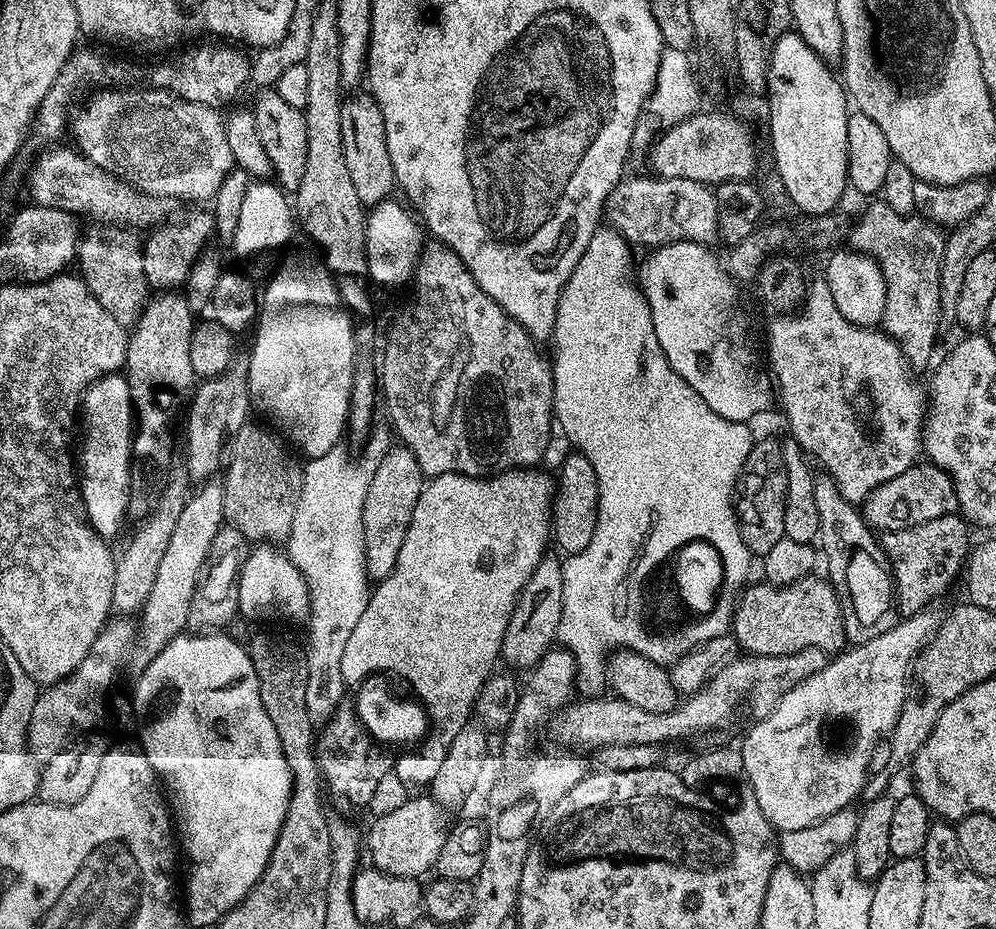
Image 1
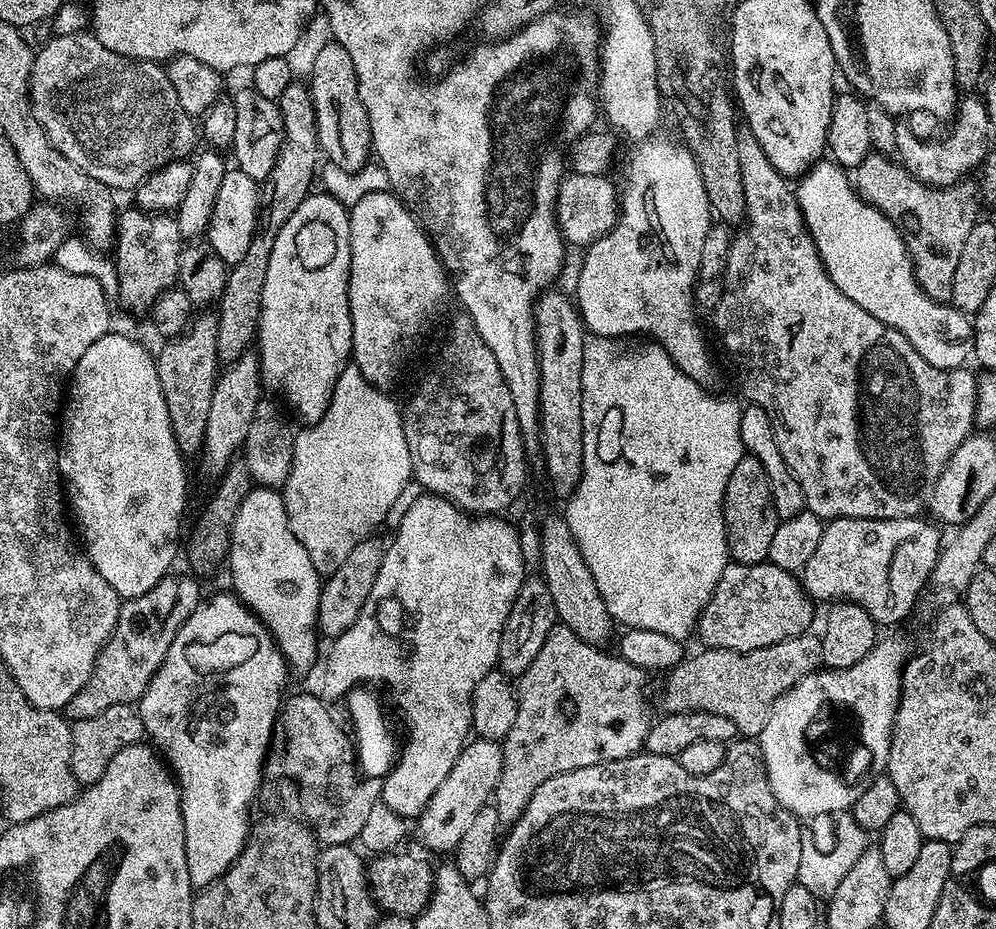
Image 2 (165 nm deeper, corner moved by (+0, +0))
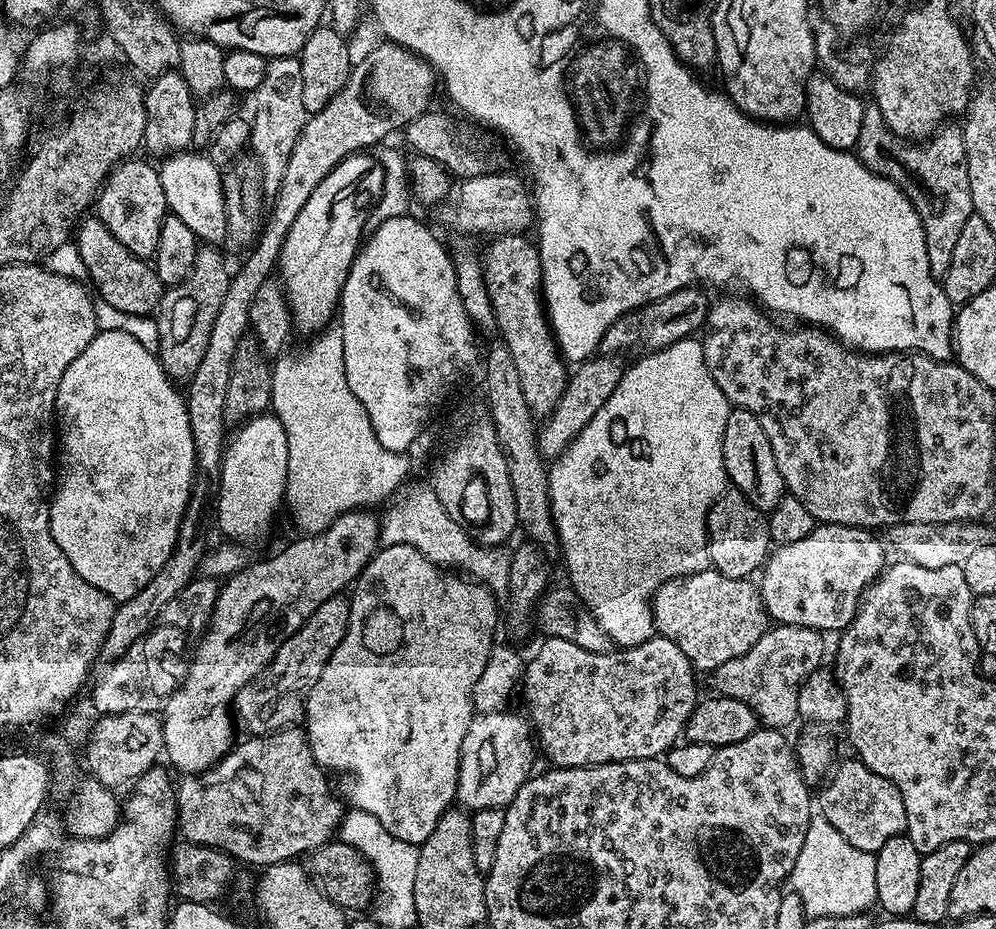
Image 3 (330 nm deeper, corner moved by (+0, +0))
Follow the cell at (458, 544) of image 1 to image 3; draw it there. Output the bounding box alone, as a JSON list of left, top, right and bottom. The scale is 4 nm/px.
[303,545,498,845]

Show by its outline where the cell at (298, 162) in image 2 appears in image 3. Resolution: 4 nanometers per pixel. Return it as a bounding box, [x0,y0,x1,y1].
[250,56,304,194]

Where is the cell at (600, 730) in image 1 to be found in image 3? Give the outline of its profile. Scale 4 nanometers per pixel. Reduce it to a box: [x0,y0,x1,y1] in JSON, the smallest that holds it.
[710,624,825,730]

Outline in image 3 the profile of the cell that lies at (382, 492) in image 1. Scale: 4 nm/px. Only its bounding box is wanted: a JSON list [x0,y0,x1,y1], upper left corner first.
[234,595,350,738]

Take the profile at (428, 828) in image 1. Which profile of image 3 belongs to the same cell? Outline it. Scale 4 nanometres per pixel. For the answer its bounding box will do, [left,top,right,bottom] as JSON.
[456,710,534,809]

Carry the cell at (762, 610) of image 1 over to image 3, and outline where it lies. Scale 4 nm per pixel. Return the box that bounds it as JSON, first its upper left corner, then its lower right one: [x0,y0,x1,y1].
[652,566,770,674]

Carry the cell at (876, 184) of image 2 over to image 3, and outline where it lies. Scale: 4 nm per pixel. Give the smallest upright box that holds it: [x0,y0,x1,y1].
[854,106,974,278]

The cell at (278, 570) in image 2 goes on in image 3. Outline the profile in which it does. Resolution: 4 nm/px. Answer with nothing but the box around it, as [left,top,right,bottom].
[214,414,289,546]

